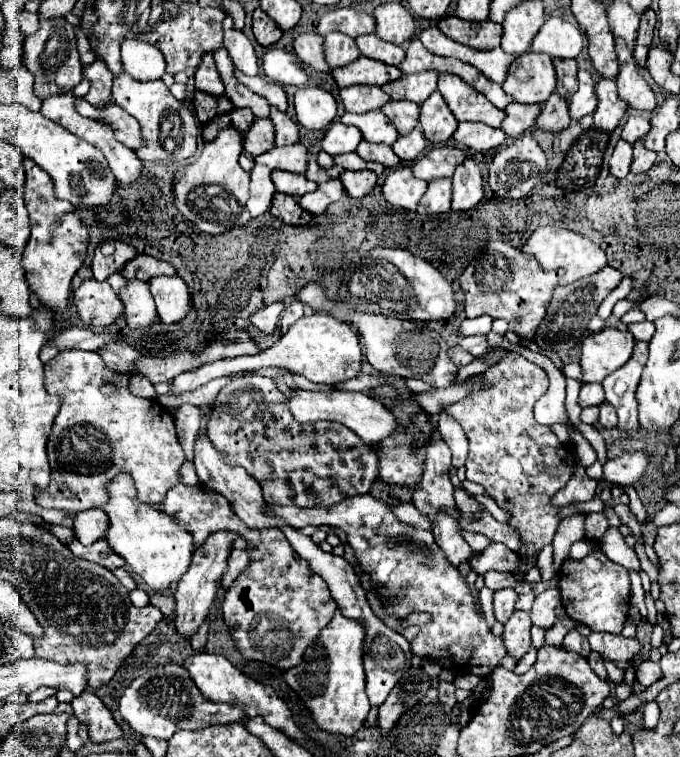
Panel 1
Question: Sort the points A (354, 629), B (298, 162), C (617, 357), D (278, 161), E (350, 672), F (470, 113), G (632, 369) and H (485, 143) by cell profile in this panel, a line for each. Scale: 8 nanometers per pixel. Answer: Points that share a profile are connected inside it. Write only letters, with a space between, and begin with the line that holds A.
A E
B D
C
F
G
H

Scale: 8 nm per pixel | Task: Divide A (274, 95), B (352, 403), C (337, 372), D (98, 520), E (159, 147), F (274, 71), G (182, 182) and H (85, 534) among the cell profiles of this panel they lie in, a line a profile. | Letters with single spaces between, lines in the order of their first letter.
A
B
C
D H
E
F
G

